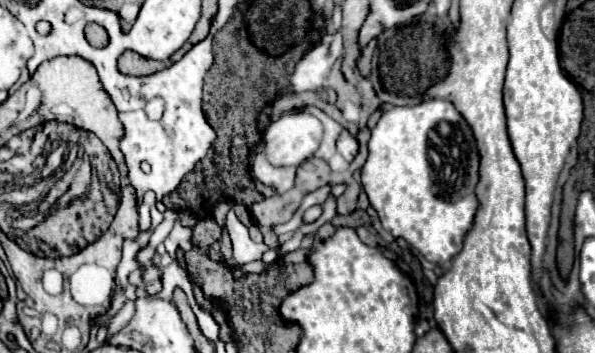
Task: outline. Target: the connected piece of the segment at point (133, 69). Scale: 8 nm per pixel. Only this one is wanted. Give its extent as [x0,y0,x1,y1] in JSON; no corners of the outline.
[119,50,171,75]

